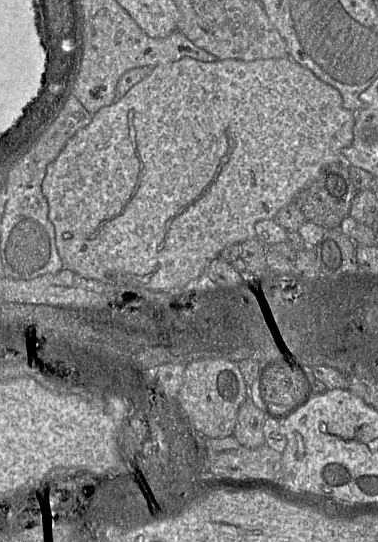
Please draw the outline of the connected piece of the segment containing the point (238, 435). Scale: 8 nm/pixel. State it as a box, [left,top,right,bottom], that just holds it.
[233,398,267,448]

